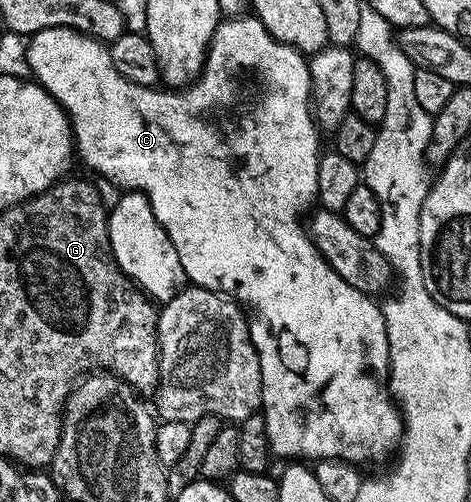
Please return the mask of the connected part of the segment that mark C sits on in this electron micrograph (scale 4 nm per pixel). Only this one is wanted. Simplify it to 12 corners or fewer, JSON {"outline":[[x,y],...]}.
{"outline":[[218,25],[180,89],[32,78],[192,286],[247,312],[284,461],[400,448],[385,318],[310,241],[309,59]]}

